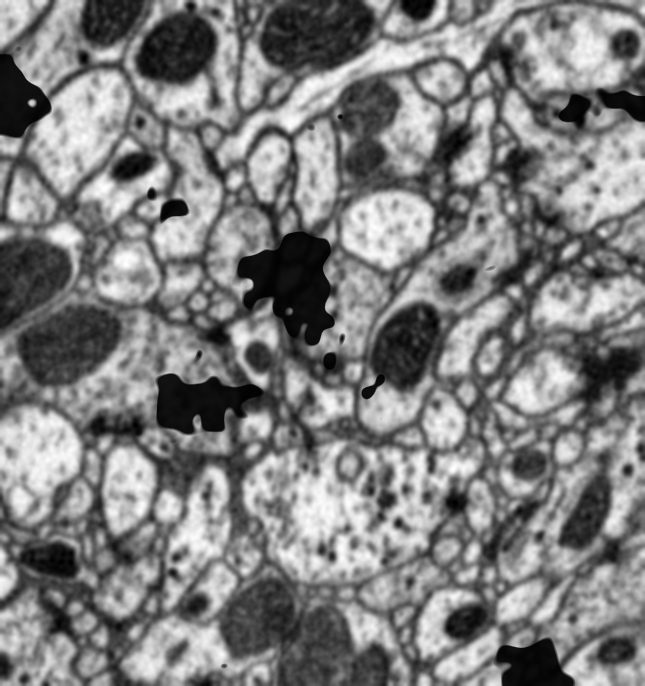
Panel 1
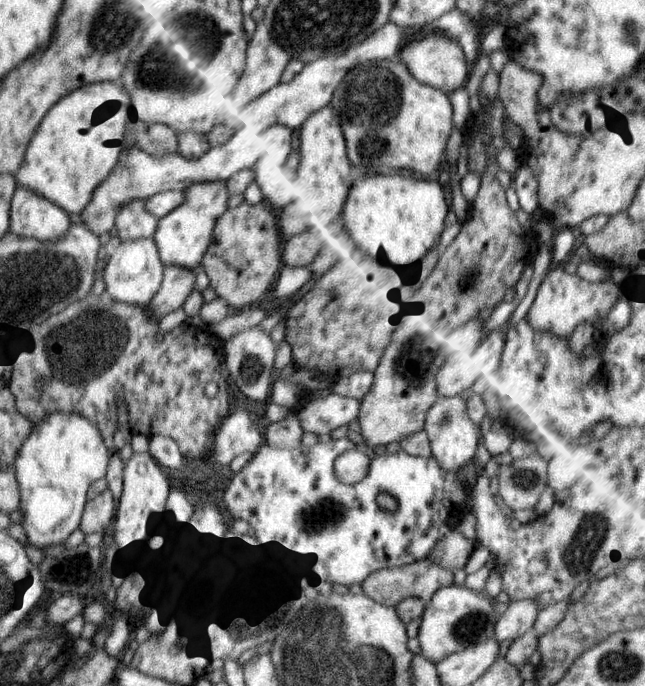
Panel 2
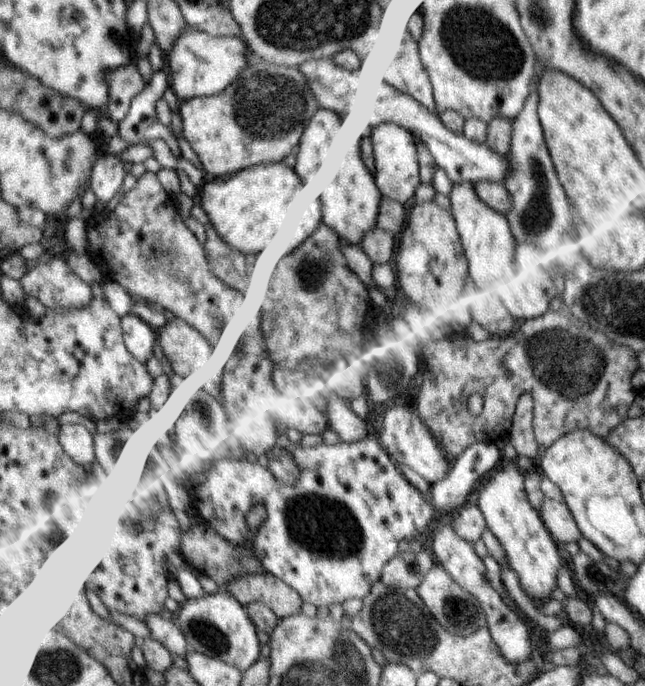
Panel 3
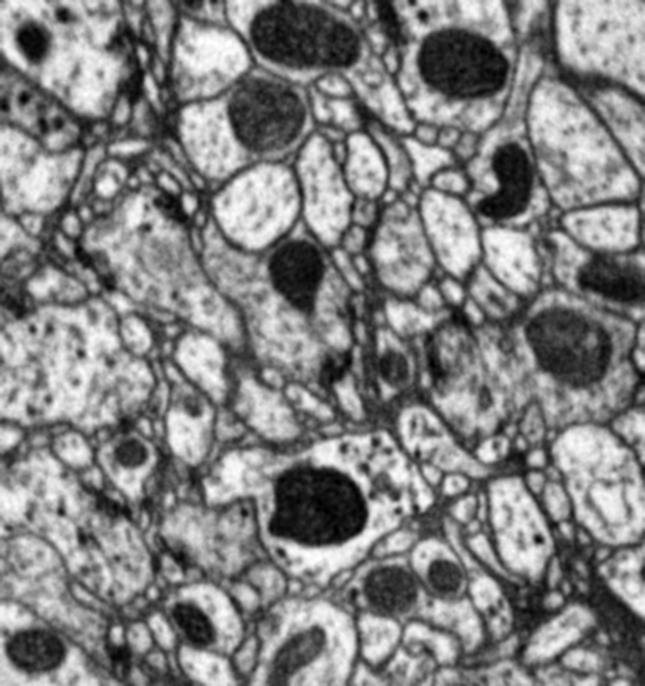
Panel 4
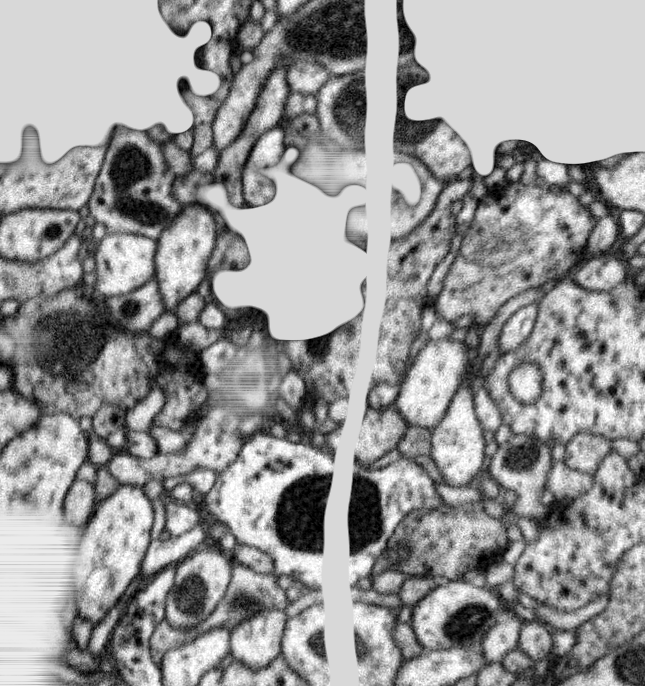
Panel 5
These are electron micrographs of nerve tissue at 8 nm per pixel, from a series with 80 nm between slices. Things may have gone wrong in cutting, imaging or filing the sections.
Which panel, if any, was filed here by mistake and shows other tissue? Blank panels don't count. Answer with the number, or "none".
none

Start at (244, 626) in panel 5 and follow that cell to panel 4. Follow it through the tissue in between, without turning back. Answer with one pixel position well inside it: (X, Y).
(378, 637)

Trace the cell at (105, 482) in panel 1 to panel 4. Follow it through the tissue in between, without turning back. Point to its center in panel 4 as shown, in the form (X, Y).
(524, 538)

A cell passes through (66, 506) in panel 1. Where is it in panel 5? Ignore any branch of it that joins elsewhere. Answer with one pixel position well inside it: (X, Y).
(80, 504)

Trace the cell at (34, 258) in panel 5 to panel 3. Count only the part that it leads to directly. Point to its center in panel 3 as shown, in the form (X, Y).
(625, 244)

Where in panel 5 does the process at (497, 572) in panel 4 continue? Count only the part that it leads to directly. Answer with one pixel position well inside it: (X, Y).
(161, 555)

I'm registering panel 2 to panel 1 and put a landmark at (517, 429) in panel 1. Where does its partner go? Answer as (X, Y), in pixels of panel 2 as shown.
(517, 446)

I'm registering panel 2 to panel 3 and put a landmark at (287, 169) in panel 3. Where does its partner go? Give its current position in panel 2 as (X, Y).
(361, 169)

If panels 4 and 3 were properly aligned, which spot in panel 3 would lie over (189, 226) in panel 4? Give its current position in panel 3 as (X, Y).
(188, 218)

